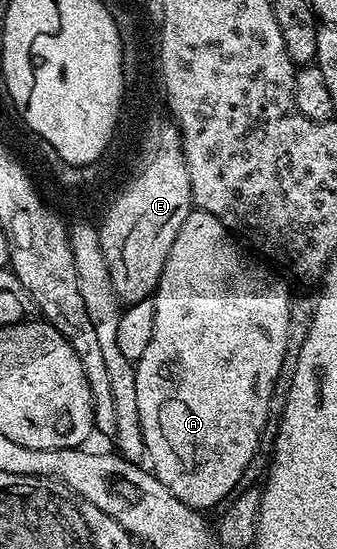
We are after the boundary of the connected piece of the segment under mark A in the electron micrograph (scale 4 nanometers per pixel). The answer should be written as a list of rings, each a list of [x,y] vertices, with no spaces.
[[[196,207],[189,212],[187,219],[183,219],[183,227],[179,227],[179,235],[175,235],[156,292],[151,297],[155,307],[155,331],[151,335],[151,343],[147,343],[147,351],[143,351],[141,358],[135,362],[139,423],[142,425],[145,456],[151,466],[151,472],[159,479],[159,483],[163,483],[163,487],[167,487],[167,491],[171,491],[171,495],[175,495],[175,499],[198,511],[209,511],[212,505],[220,506],[238,488],[239,479],[242,478],[247,463],[262,448],[261,436],[264,435],[265,424],[269,421],[273,388],[281,377],[281,368],[284,367],[285,356],[289,353],[289,289],[285,286],[286,278],[276,277],[268,264],[262,263],[256,256],[248,257],[237,244],[238,238],[223,222],[215,219],[215,215]]]

